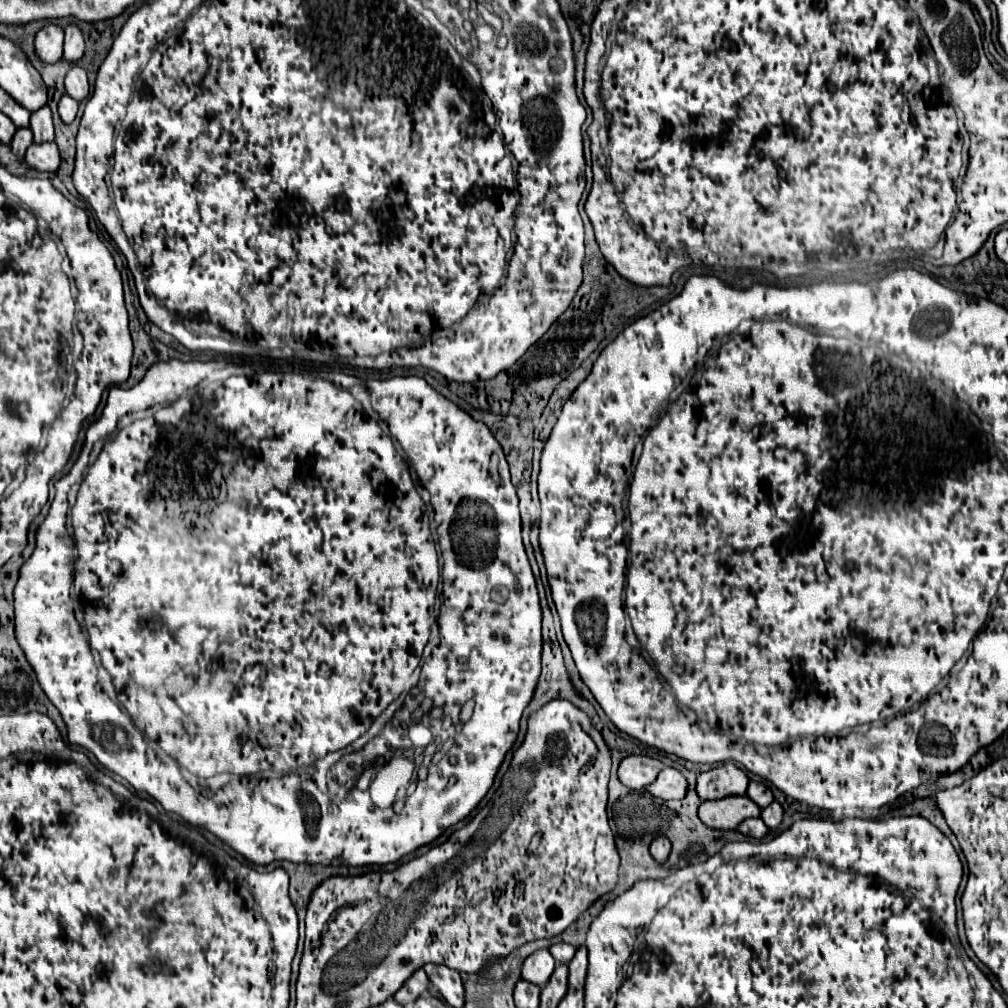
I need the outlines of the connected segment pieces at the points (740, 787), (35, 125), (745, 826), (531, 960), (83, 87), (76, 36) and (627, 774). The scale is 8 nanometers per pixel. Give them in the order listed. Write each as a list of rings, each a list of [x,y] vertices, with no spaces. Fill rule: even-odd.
[[[723,764],[701,772],[697,778],[697,794],[701,800],[717,800],[725,796],[743,796],[749,778],[745,770],[735,764]]]
[[[45,106],[37,112],[31,114],[31,132],[33,132],[33,142],[35,144],[45,144],[53,142],[53,120],[51,120],[51,110]]]
[[[747,818],[739,824],[737,832],[745,834],[745,836],[753,836],[753,838],[763,838],[769,832],[769,828],[763,824],[761,818]]]
[[[537,950],[525,960],[521,976],[531,984],[543,986],[551,978],[553,970],[555,970],[555,960],[549,954],[549,950]]]
[[[71,66],[71,70],[67,72],[67,78],[65,78],[65,92],[81,102],[83,98],[87,98],[89,94],[89,82],[87,82],[87,74],[81,66]]]
[[[75,24],[67,26],[65,28],[65,44],[63,44],[63,60],[77,64],[83,56],[83,50],[85,50],[85,40],[81,36],[81,30]]]
[[[627,756],[619,766],[619,780],[633,790],[641,790],[647,784],[655,782],[659,772],[663,770],[663,762],[649,756]]]

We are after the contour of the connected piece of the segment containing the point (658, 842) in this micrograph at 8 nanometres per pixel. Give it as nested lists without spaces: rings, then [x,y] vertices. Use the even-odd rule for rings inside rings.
[[[657,836],[653,842],[651,842],[651,856],[663,864],[667,862],[667,856],[671,854],[671,842],[665,838],[665,836]]]

